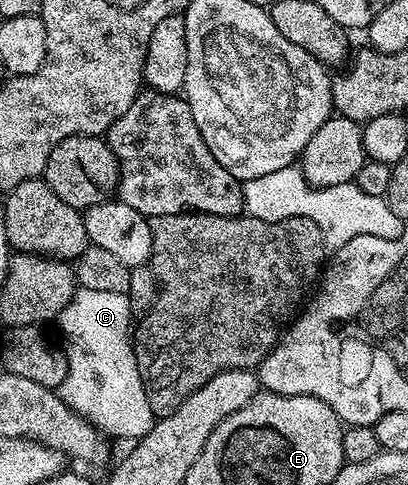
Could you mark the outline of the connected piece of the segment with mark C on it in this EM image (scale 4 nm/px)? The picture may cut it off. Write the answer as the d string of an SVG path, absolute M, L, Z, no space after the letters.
M76 288L71 302L58 315L57 325L63 328L67 340L67 374L57 392L74 413L80 413L88 423L111 439L132 437L140 439L156 423L157 418L145 399L145 387L137 371L135 346L133 344L133 314L126 293L113 294L111 291L93 291Z

